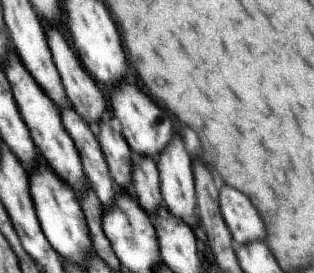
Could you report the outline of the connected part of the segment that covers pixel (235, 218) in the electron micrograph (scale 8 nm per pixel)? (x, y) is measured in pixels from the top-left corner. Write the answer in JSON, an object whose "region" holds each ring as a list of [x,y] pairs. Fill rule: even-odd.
{"region":[[[229,186],[221,188],[221,204],[218,202],[218,206],[222,219],[237,244],[265,240],[265,226],[257,216],[257,210],[241,192]]]}

